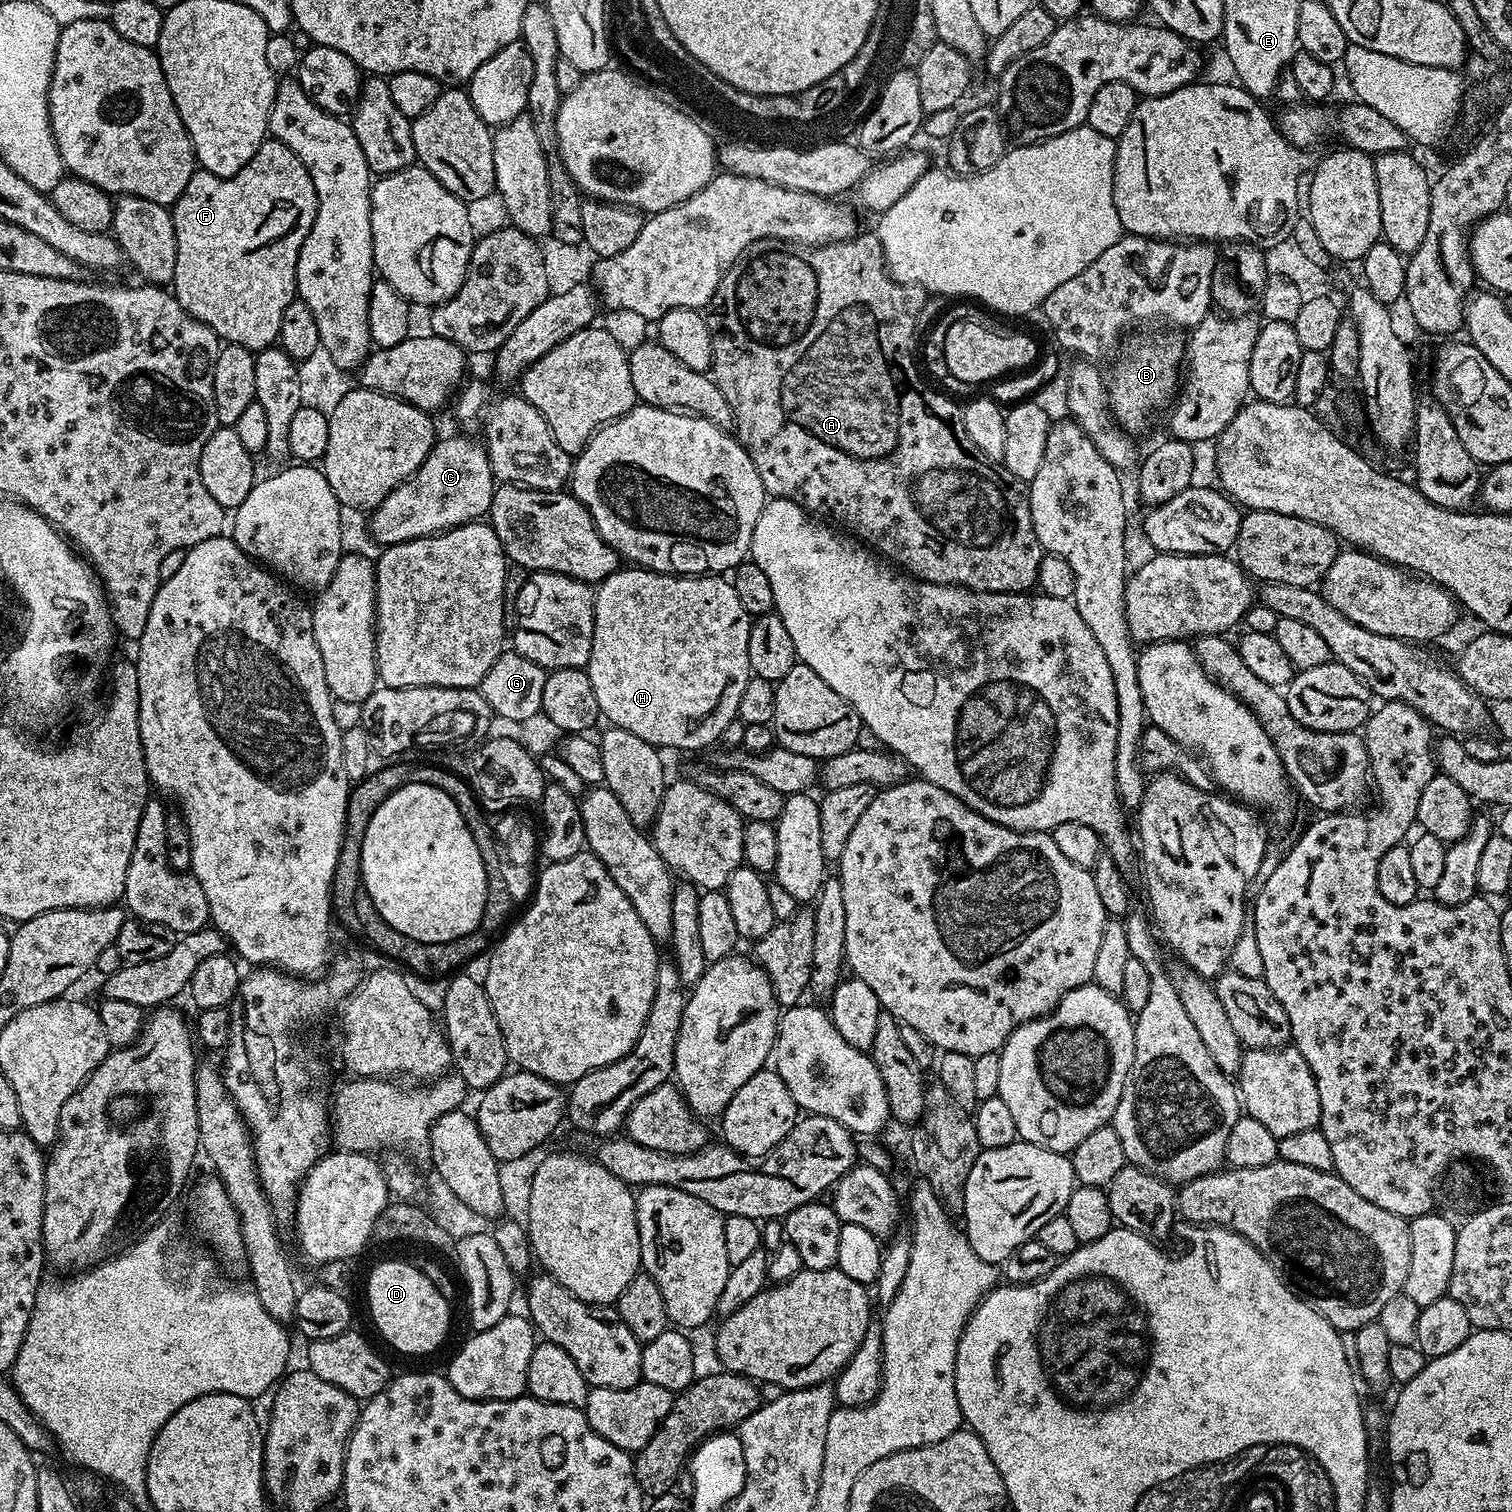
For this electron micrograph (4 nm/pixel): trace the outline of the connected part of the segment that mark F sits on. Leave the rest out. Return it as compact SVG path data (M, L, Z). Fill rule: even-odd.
M271 138L264 140L262 146L258 146L258 154L254 154L254 158L250 158L250 162L246 162L246 166L242 166L242 170L238 170L238 174L234 174L230 178L222 178L203 170L197 170L190 178L190 182L186 182L186 190L182 190L182 194L170 208L174 222L174 238L178 246L178 262L174 262L174 278L170 285L176 300L195 320L210 326L210 330L214 330L214 334L219 336L224 344L237 344L250 349L253 354L261 352L264 348L273 347L280 338L282 313L286 311L286 306L290 306L292 300L297 299L298 254L302 250L302 242L306 242L306 234L310 234L310 230L314 226L317 206L318 198L314 190L314 182L310 178L306 166L302 166L302 158L298 158L298 154L294 154L294 150L290 150L290 146Z

